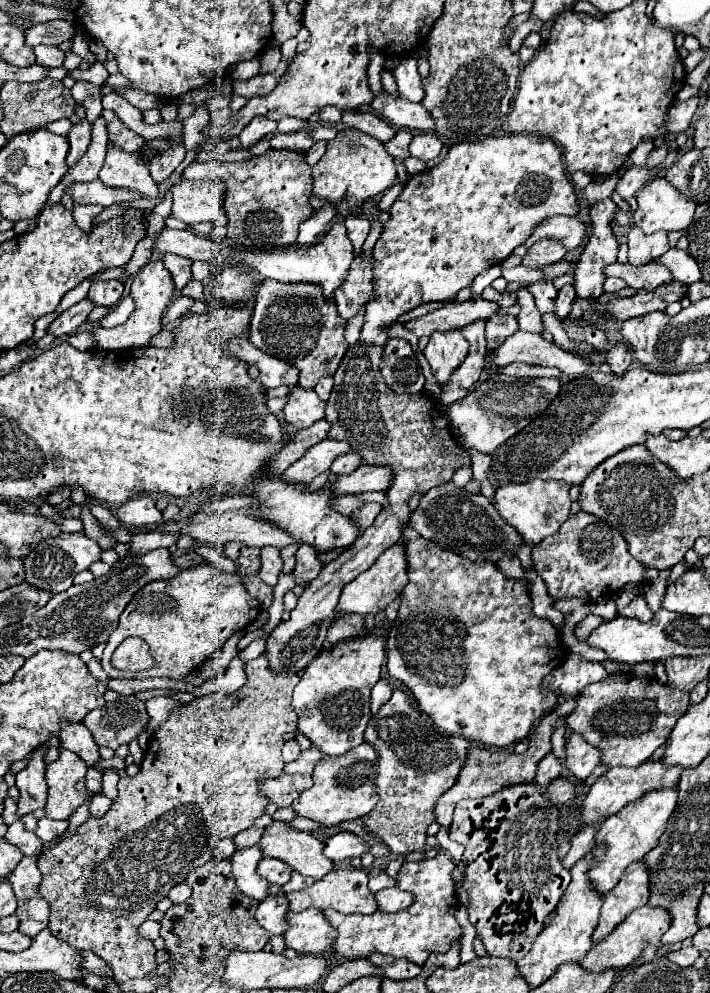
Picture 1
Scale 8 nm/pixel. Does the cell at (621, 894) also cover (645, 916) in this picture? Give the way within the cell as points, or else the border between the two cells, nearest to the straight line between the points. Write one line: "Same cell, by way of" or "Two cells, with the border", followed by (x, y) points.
Two cells, with the border (594, 943), (604, 940), (604, 937), (607, 937), (632, 911), (634, 911), (634, 909), (637, 909), (638, 907), (643, 907), (647, 904)

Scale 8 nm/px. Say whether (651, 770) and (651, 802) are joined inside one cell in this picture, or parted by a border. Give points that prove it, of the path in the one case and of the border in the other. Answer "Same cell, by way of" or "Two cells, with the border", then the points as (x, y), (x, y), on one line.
Two cells, with the border (605, 818), (619, 813), (620, 809), (628, 806), (632, 801), (639, 800), (644, 793), (652, 792), (654, 789), (677, 786)

